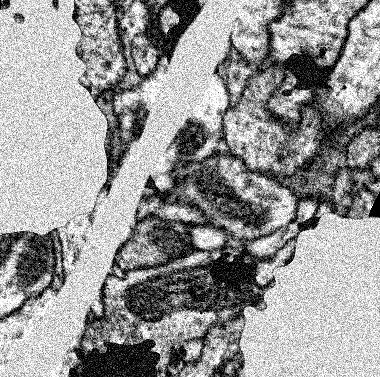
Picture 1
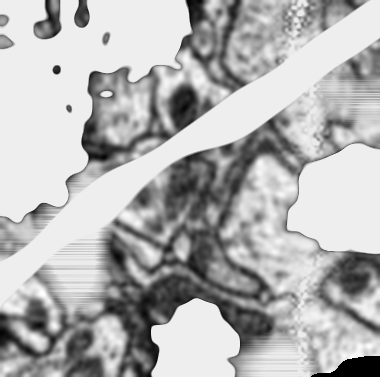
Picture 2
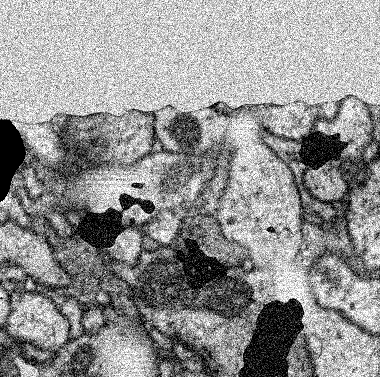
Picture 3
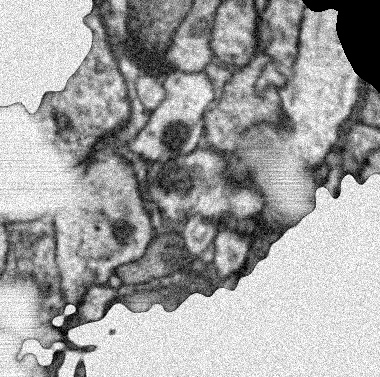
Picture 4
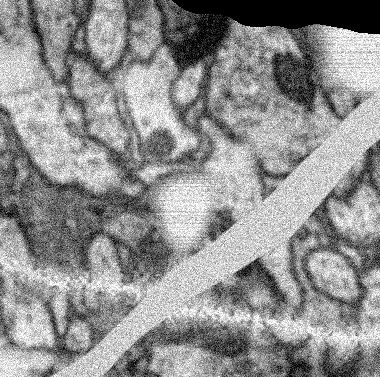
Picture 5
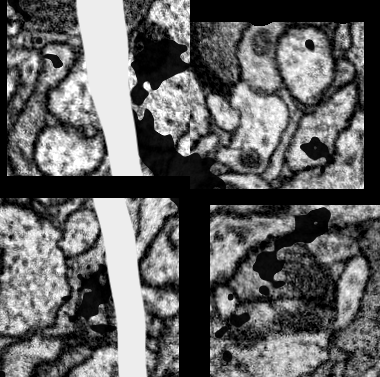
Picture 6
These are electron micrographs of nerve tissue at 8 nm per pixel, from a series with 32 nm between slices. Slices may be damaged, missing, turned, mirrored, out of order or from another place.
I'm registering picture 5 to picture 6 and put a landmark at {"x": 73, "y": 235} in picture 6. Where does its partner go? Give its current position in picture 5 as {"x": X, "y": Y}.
{"x": 344, "y": 279}

